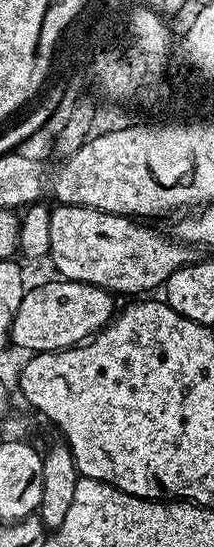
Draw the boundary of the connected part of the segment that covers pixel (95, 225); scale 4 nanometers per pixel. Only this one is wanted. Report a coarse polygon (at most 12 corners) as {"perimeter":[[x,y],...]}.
{"perimeter":[[58,204],[53,265],[114,295],[160,290],[188,244],[134,218]]}

